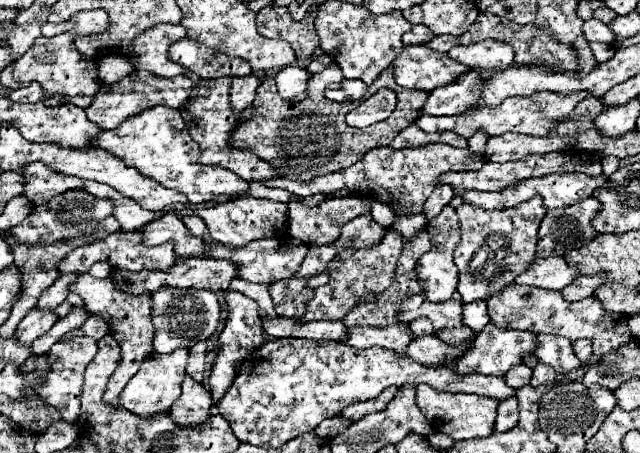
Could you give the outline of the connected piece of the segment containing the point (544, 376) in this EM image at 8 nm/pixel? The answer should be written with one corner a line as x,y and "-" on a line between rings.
536,365
536,369
534,369
534,373
532,373
532,379
530,379
530,385
532,387
538,387
538,385
544,385
544,383
548,383
548,381
552,381
552,369
548,369
548,365

